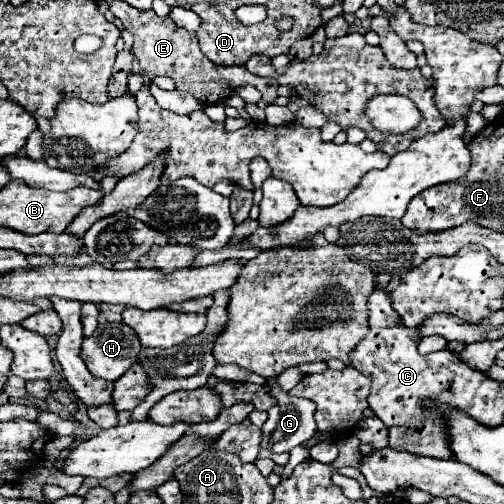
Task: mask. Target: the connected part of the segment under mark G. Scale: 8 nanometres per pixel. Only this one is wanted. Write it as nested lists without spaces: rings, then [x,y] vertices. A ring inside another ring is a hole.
[[[269,379],[267,387],[269,387],[269,393],[277,399],[277,405],[267,411],[269,419],[267,419],[267,421],[263,423],[263,427],[261,427],[261,447],[263,447],[263,449],[269,449],[269,451],[273,451],[273,453],[287,453],[287,451],[291,451],[293,447],[297,447],[297,445],[309,441],[309,439],[315,435],[317,423],[315,423],[315,417],[313,417],[313,415],[315,415],[315,409],[317,409],[317,407],[315,407],[315,403],[309,401],[309,399],[299,399],[299,397],[287,395],[287,393],[277,385],[275,379]]]

